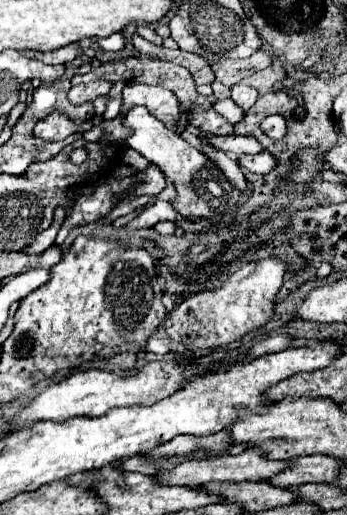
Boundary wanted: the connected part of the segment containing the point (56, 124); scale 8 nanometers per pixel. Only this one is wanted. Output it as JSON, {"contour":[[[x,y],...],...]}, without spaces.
{"contour":[[[53,112],[49,118],[37,122],[35,126],[35,136],[43,138],[43,140],[65,140],[69,134],[81,130],[89,130],[92,128],[92,120],[85,121],[85,124],[77,126],[73,120],[69,120],[65,114],[61,112]]]}

